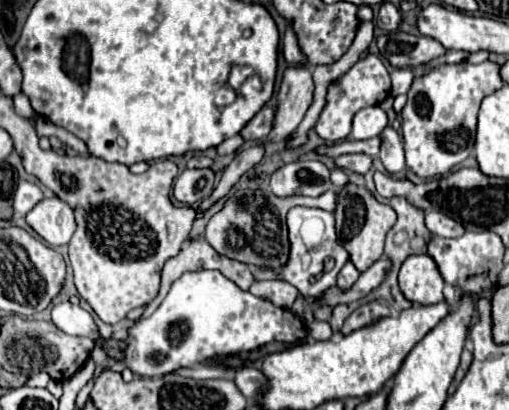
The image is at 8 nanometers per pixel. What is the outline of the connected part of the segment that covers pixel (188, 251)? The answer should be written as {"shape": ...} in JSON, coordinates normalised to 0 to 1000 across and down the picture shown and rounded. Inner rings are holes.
{"shape":[[[383,583],[383,588],[375,588],[371,598],[363,598],[363,602],[352,612],[352,622],[336,627],[336,632],[324,641],[324,651],[320,651],[320,676],[316,676],[316,710],[312,710],[312,720],[305,724],[305,734],[289,744],[289,754],[285,754],[285,763],[277,768],[277,778],[293,773],[293,768],[312,749],[312,739],[324,729],[324,720],[328,720],[328,710],[332,710],[332,700],[336,700],[336,690],[340,690],[344,680],[352,680],[352,676],[356,676],[360,666],[367,666],[367,661],[395,661],[395,656],[426,656],[426,661],[434,661],[446,680],[462,685],[473,705],[489,705],[489,695],[497,690],[497,676],[493,676],[493,671],[470,671],[470,676],[462,671],[462,676],[458,676],[458,666],[493,666],[493,661],[489,661],[489,646],[430,622],[403,583]]]}

